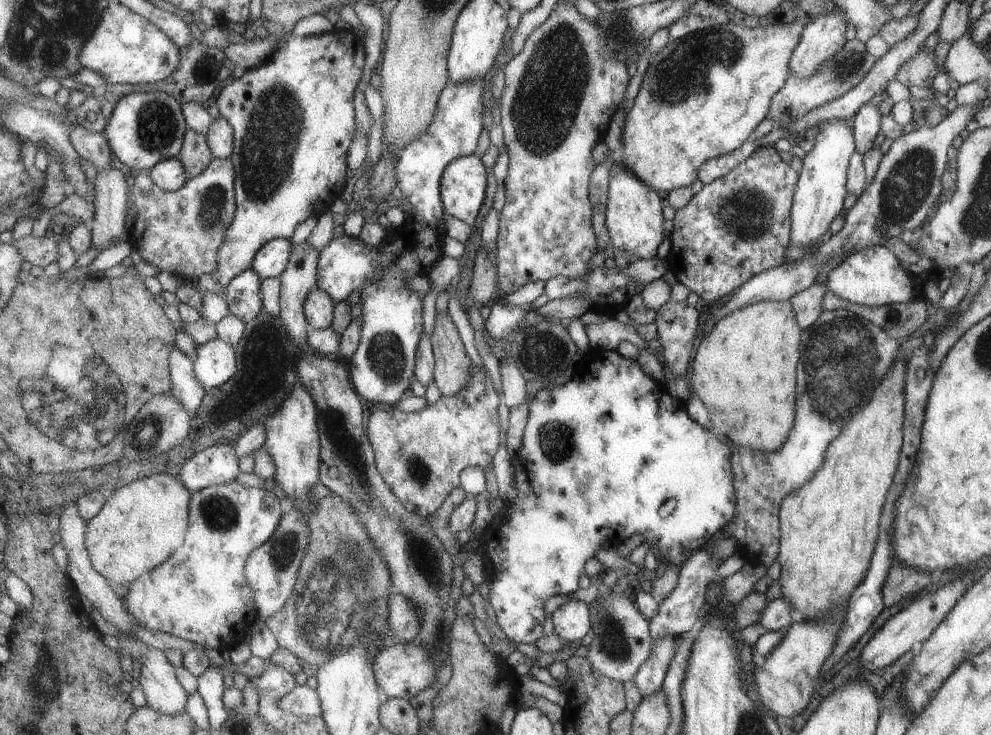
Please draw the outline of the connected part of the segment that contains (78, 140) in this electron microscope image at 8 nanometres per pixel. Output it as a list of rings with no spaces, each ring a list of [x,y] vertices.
[[[77,125],[70,132],[72,145],[77,149],[80,156],[89,160],[96,168],[97,172],[112,167],[112,148],[106,136],[100,133],[90,132]]]

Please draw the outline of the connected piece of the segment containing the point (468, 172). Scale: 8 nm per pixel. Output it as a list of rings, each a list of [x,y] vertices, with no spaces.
[[[473,153],[449,163],[442,176],[442,201],[446,212],[472,227],[485,202],[487,167],[480,155]]]

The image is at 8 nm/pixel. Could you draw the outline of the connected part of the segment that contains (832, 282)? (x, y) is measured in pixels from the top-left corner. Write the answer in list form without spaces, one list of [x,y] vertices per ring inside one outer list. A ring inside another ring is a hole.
[[[881,245],[865,247],[845,257],[845,260],[829,271],[826,285],[835,296],[866,307],[907,302],[913,296],[922,294],[917,288],[915,278],[911,278],[898,258]]]

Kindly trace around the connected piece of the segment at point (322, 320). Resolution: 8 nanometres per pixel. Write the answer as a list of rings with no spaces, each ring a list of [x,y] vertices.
[[[317,286],[313,288],[304,304],[308,324],[312,330],[332,326],[336,303],[325,289]]]

